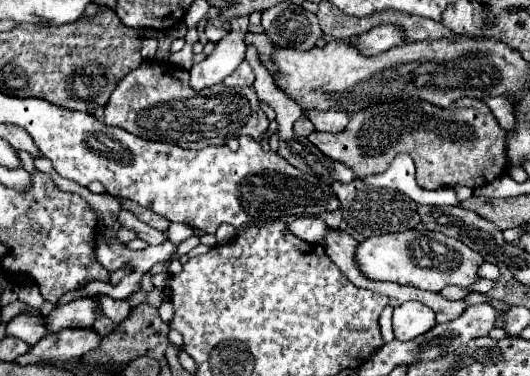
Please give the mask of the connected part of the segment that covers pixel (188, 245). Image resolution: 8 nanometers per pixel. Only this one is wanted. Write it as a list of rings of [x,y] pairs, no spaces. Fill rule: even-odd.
[[[191,236],[191,238],[187,238],[185,242],[181,242],[181,244],[177,246],[174,258],[179,259],[181,256],[189,254],[189,252],[191,252],[191,250],[193,250],[197,244],[199,244],[199,236]]]

